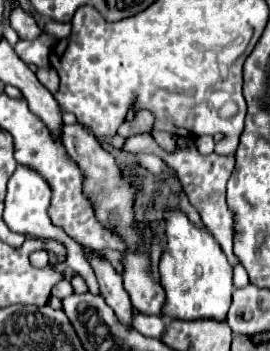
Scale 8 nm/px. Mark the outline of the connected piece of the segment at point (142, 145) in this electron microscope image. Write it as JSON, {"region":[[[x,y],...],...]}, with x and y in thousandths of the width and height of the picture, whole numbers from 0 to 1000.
{"region":[[[563,385],[481,390],[467,402],[459,425],[481,430],[481,436],[570,436],[578,447],[615,459],[659,493],[659,510],[667,510],[667,521],[681,533],[681,550],[696,556],[711,590],[741,607],[748,635],[785,658],[793,681],[815,692],[822,715],[837,721],[852,755],[859,761],[881,755],[881,738],[874,738],[874,726],[859,715],[859,607],[837,590],[837,521],[844,521],[844,510],[859,499],[859,481],[867,481],[867,436],[852,436],[852,442],[807,442],[807,436],[748,442],[726,425],[719,396],[689,396],[681,419],[652,419],[637,436],[622,436],[622,430],[585,419],[585,407],[570,402]]]}

